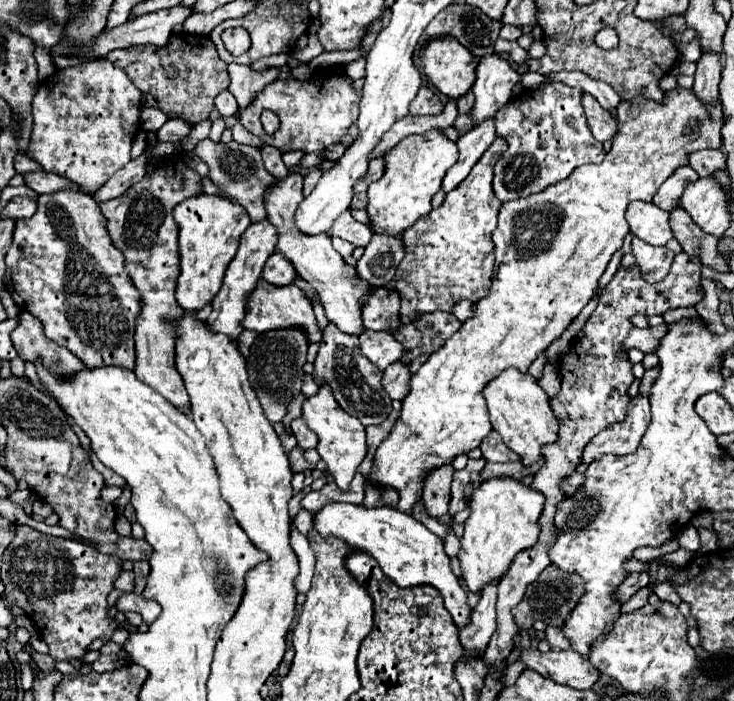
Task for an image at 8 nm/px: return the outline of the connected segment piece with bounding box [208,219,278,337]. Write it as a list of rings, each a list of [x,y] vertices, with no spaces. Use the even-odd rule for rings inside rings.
[[[268,219],[258,221],[258,223],[252,223],[242,233],[238,253],[236,253],[236,257],[228,265],[228,271],[226,271],[226,277],[224,277],[224,285],[222,285],[220,293],[214,297],[214,301],[212,301],[214,311],[208,317],[208,325],[214,331],[226,333],[230,337],[238,337],[244,331],[242,325],[240,325],[240,321],[242,321],[242,313],[244,313],[244,305],[246,305],[246,293],[250,293],[250,289],[254,289],[256,281],[260,279],[262,269],[264,269],[264,263],[268,261],[268,257],[276,249],[276,241],[278,241],[278,233],[276,233],[274,225]]]

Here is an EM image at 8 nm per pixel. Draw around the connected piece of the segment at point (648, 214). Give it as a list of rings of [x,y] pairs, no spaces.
[[[632,201],[626,211],[630,231],[650,245],[666,245],[672,239],[672,229],[668,225],[668,213],[652,201]]]

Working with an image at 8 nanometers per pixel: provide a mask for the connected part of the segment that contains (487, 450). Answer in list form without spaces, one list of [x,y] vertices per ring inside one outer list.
[[[490,431],[490,435],[486,435],[482,439],[482,455],[488,463],[510,463],[510,461],[518,461],[518,455],[514,451],[510,451],[504,441],[498,437],[496,431]]]

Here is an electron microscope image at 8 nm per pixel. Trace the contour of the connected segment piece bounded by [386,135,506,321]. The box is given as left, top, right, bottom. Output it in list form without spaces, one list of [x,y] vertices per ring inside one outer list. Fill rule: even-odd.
[[[496,135],[494,145],[484,151],[462,185],[446,195],[442,207],[430,211],[404,231],[406,255],[398,265],[396,277],[386,285],[402,297],[402,321],[412,321],[418,313],[450,311],[460,299],[478,301],[488,293],[494,273],[494,245],[490,235],[496,229],[498,209],[502,207],[492,193],[492,177],[494,165],[504,151],[506,141]]]

